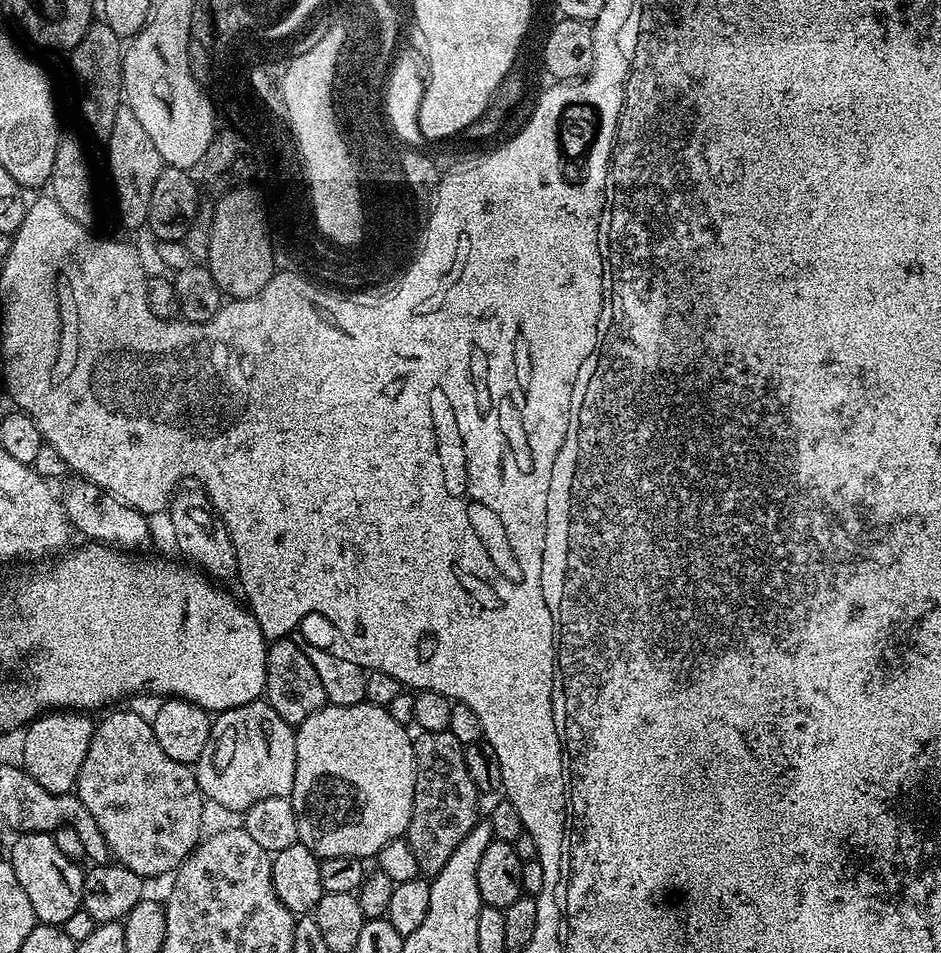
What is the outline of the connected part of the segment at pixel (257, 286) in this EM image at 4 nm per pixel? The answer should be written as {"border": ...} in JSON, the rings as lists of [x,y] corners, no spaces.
{"border":[[[225,191],[217,199],[221,200],[210,219],[206,249],[206,267],[211,270],[221,293],[234,300],[258,294],[274,274],[269,217],[264,217],[264,208],[254,193],[240,191]]]}

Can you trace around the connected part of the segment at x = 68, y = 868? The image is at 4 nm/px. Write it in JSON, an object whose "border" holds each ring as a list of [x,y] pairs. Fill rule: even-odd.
{"border":[[[26,832],[17,837],[12,844],[10,863],[18,878],[18,886],[26,890],[26,898],[30,898],[30,906],[39,923],[62,926],[66,918],[70,918],[70,914],[74,914],[82,906],[85,869],[77,861],[62,854],[62,850],[58,850],[55,835]]]}

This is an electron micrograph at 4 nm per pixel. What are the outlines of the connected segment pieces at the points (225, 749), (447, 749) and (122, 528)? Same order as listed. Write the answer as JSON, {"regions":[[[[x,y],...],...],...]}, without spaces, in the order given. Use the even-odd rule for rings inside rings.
{"regions":[[[[263,699],[252,700],[237,708],[227,708],[213,719],[210,730],[210,742],[202,750],[202,758],[194,765],[196,781],[205,801],[217,804],[220,808],[229,808],[236,814],[243,814],[254,802],[264,798],[291,797],[294,790],[294,770],[296,769],[296,733],[293,725],[278,718],[274,710]]],[[[420,732],[415,737],[412,749],[416,763],[416,781],[414,782],[414,806],[406,839],[421,873],[425,877],[436,876],[446,858],[454,854],[454,846],[470,834],[478,822],[476,799],[478,793],[474,782],[470,782],[470,773],[466,771],[464,745],[449,732]]],[[[72,478],[68,482],[68,489],[62,492],[62,503],[68,520],[79,535],[81,532],[89,541],[106,544],[109,548],[123,550],[128,554],[135,553],[135,548],[147,546],[148,539],[152,536],[151,530],[148,529],[149,517],[126,506],[109,492],[103,492],[92,480]]]]}

